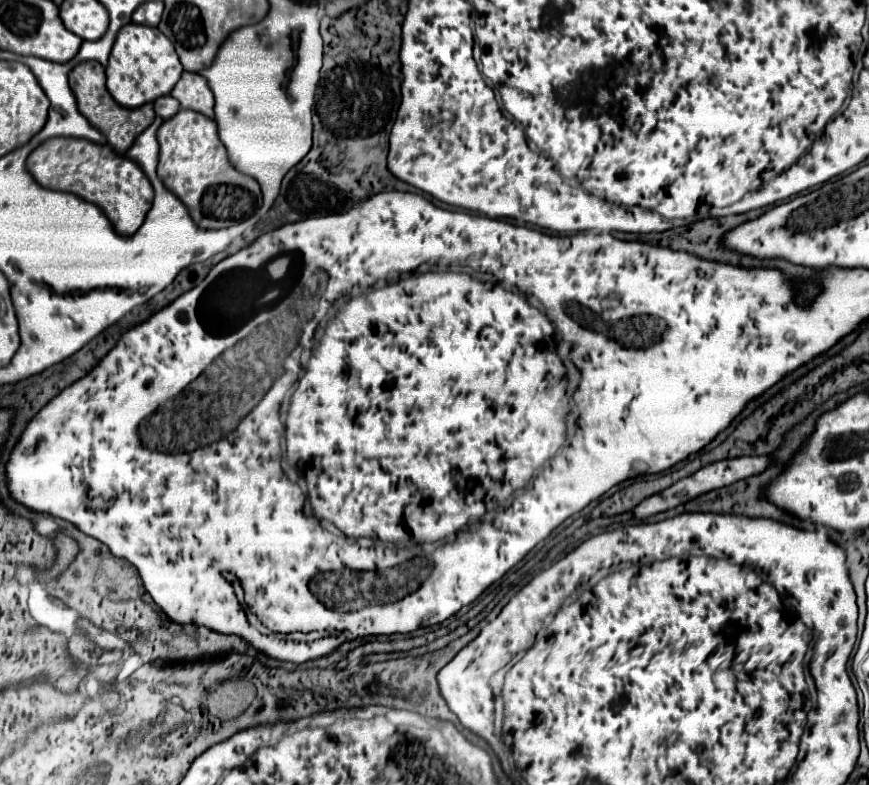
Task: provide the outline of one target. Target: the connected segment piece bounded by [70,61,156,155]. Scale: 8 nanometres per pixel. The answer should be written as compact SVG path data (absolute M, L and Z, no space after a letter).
M86 61L86 63L80 63L76 65L72 71L70 71L70 89L72 93L76 95L76 101L78 101L78 109L80 113L90 121L92 127L96 127L102 135L106 135L106 141L108 145L116 151L116 153L126 153L134 139L146 129L152 125L154 121L154 109L152 109L152 103L148 105L142 105L138 109L126 109L122 105L118 105L108 89L106 89L106 77L104 77L104 67L98 63L98 61Z

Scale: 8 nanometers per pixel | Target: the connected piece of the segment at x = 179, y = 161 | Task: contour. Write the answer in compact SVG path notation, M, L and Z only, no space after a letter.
M180 109L172 119L164 121L160 125L158 143L160 143L158 177L166 185L166 189L176 193L176 197L186 205L190 217L194 219L194 223L198 227L202 227L202 229L224 229L224 227L236 225L236 223L244 221L246 217L250 217L262 205L262 193L260 193L258 181L248 177L248 175L238 173L230 165L230 161L226 157L226 149L224 149L224 145L222 145L222 141L218 137L214 119L202 117L196 111Z

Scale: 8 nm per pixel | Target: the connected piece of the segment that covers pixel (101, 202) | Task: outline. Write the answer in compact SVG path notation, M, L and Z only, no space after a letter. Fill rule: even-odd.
M54 137L34 149L26 161L28 173L46 189L66 191L98 205L118 235L134 235L152 207L154 191L140 167L124 157L104 155L102 147L74 137Z

